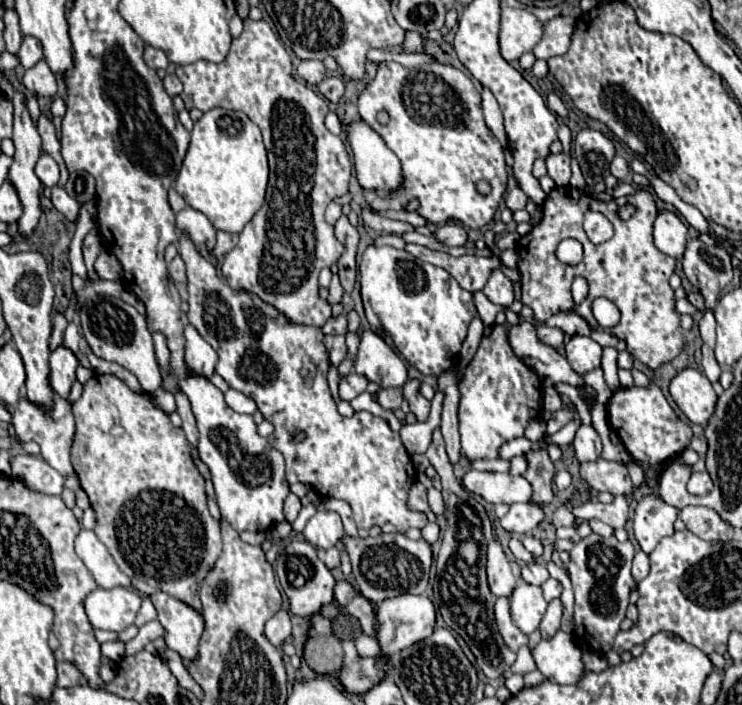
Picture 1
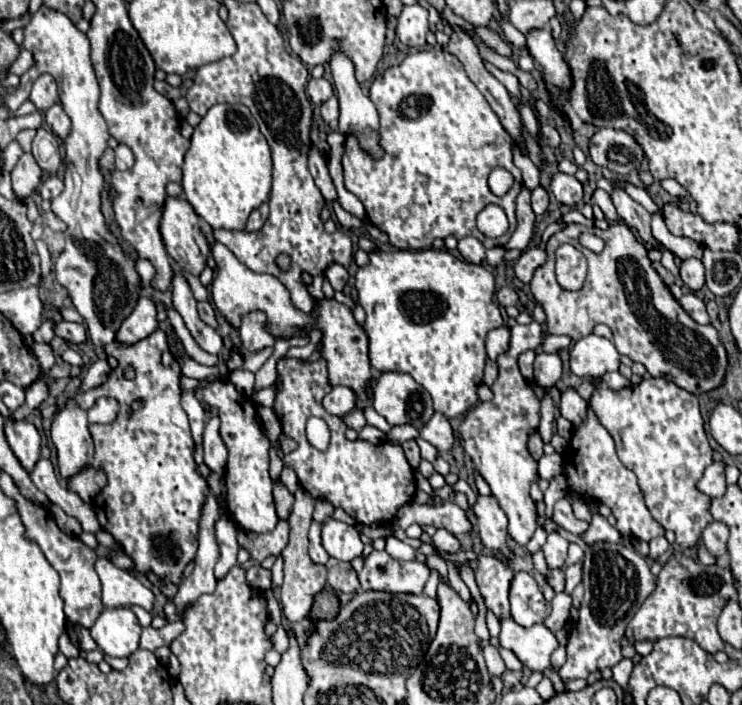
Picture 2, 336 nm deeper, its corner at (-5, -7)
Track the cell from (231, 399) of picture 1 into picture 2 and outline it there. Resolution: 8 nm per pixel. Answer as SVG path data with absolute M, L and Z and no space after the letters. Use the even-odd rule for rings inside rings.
M262 388L262 390L256 390L252 394L252 400L260 406L272 406L274 404L274 388Z

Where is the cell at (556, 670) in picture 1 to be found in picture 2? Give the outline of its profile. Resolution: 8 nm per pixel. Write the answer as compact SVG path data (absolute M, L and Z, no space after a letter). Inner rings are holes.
M512 618L502 620L500 624L502 624L502 632L500 632L502 648L512 650L526 668L530 668L532 672L542 672L546 678L554 682L556 688L562 688L558 670L552 666L552 660L550 660L552 652L558 646L556 636L544 624L522 628Z

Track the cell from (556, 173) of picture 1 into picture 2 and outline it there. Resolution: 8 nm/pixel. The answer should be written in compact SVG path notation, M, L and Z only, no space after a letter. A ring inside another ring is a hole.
M556 172L550 182L550 190L556 196L558 202L574 206L582 200L582 184L576 180L576 176Z

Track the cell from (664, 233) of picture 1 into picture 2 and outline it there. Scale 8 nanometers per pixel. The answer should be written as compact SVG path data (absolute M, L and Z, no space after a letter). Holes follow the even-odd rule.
M686 258L680 266L680 278L688 288L692 288L692 292L700 290L704 286L702 262L698 258Z

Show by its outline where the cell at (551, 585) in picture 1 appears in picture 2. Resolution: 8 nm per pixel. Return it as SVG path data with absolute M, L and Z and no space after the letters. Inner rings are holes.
M580 564L568 566L568 568L566 568L566 588L564 588L564 592L566 592L566 594L572 594L574 586L580 582L580 578L582 578L582 566L580 566Z

